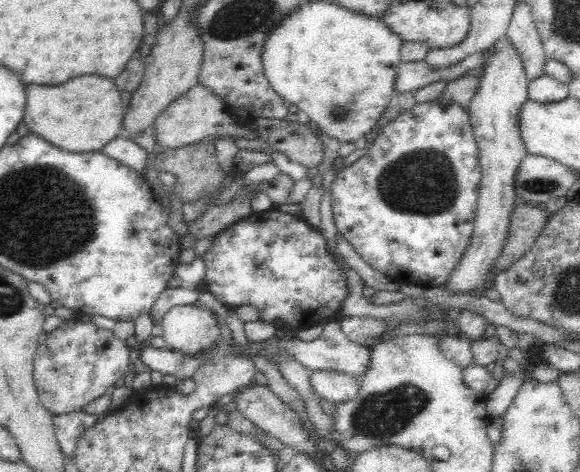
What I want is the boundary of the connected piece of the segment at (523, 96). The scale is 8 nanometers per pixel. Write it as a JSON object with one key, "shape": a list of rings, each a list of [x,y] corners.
{"shape":[[[505,35],[497,39],[489,50],[483,52],[483,66],[478,76],[478,85],[467,112],[473,128],[474,138],[479,148],[479,164],[482,170],[479,187],[479,201],[475,219],[473,239],[463,257],[441,286],[449,292],[477,293],[489,287],[493,273],[493,263],[501,253],[509,228],[509,219],[513,209],[519,205],[514,193],[514,176],[521,160],[526,157],[525,144],[521,142],[517,130],[517,113],[522,103],[527,101],[528,77],[523,60],[512,41]]]}

